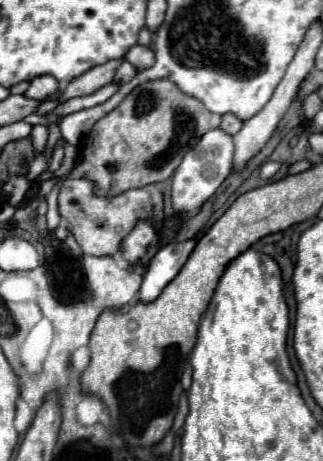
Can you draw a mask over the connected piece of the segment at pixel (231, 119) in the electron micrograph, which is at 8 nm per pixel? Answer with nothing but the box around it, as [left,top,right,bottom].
[221,113,241,135]

